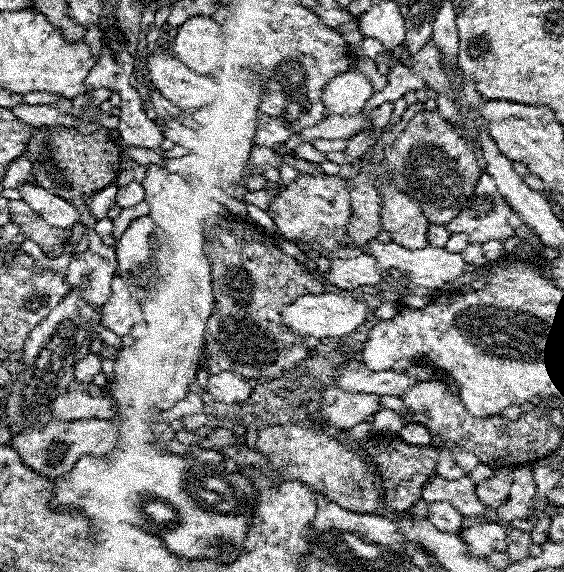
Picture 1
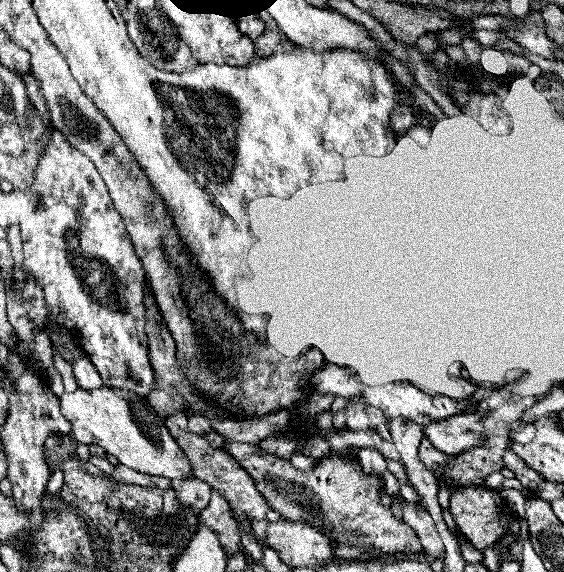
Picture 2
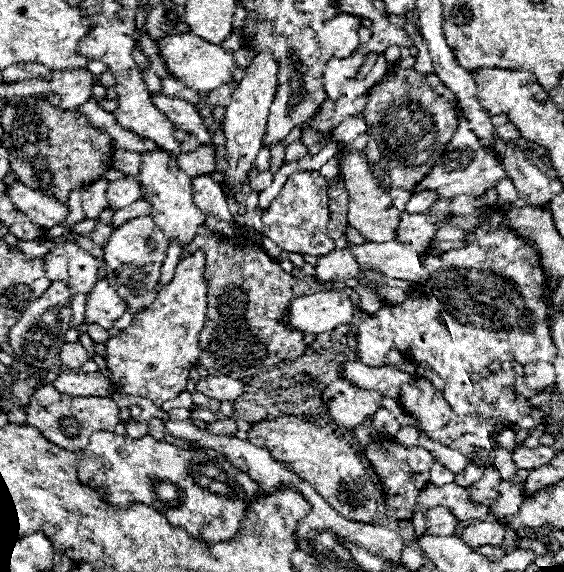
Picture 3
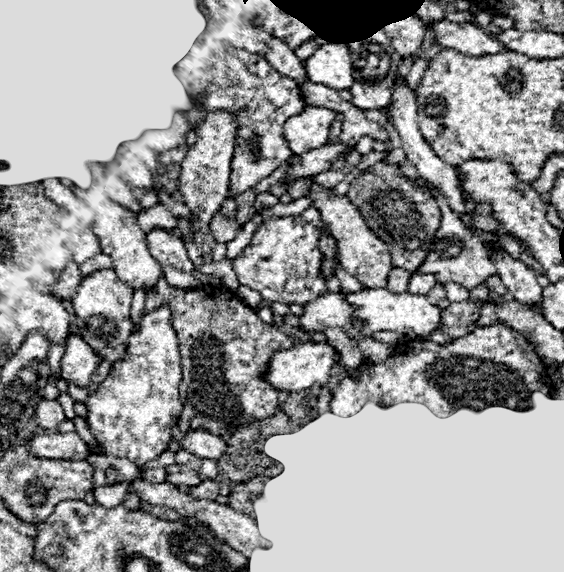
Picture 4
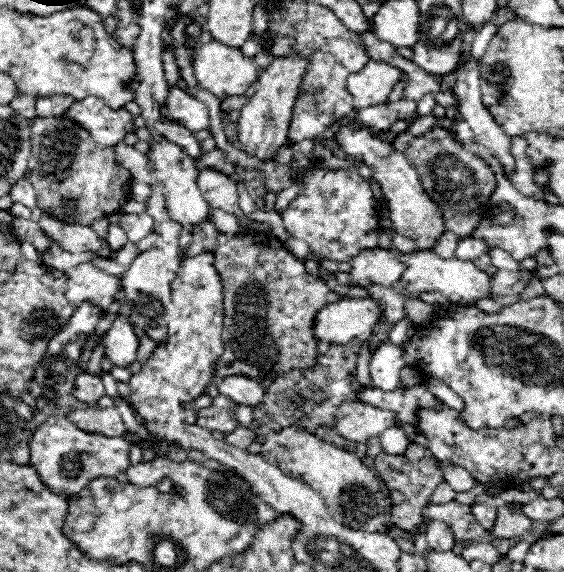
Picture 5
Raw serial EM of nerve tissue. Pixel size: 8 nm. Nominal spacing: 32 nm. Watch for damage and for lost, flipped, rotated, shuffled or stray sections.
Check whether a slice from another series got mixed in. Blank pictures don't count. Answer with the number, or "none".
2

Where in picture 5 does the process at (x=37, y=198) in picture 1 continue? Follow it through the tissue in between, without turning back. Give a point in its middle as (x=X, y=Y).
(x=73, y=238)

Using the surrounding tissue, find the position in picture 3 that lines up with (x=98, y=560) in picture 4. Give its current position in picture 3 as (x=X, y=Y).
(x=134, y=484)

